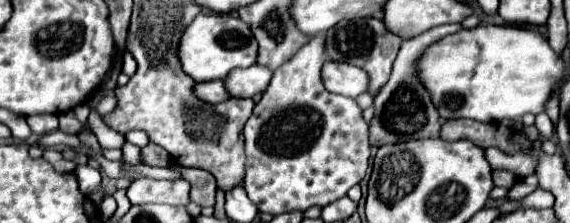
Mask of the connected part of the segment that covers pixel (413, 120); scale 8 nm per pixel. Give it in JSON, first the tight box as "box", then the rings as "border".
{"box":[368,25,460,147],"border":[[[440,25],[434,27],[420,37],[412,37],[402,41],[400,53],[394,61],[392,75],[388,83],[378,91],[374,99],[374,117],[368,123],[370,125],[370,145],[372,147],[382,147],[386,143],[402,143],[402,141],[412,141],[412,139],[428,139],[428,137],[438,137],[440,131],[440,121],[438,121],[438,111],[430,101],[430,95],[426,89],[420,85],[416,77],[416,61],[424,53],[428,45],[434,41],[442,39],[444,35],[460,31],[460,25]]]}

